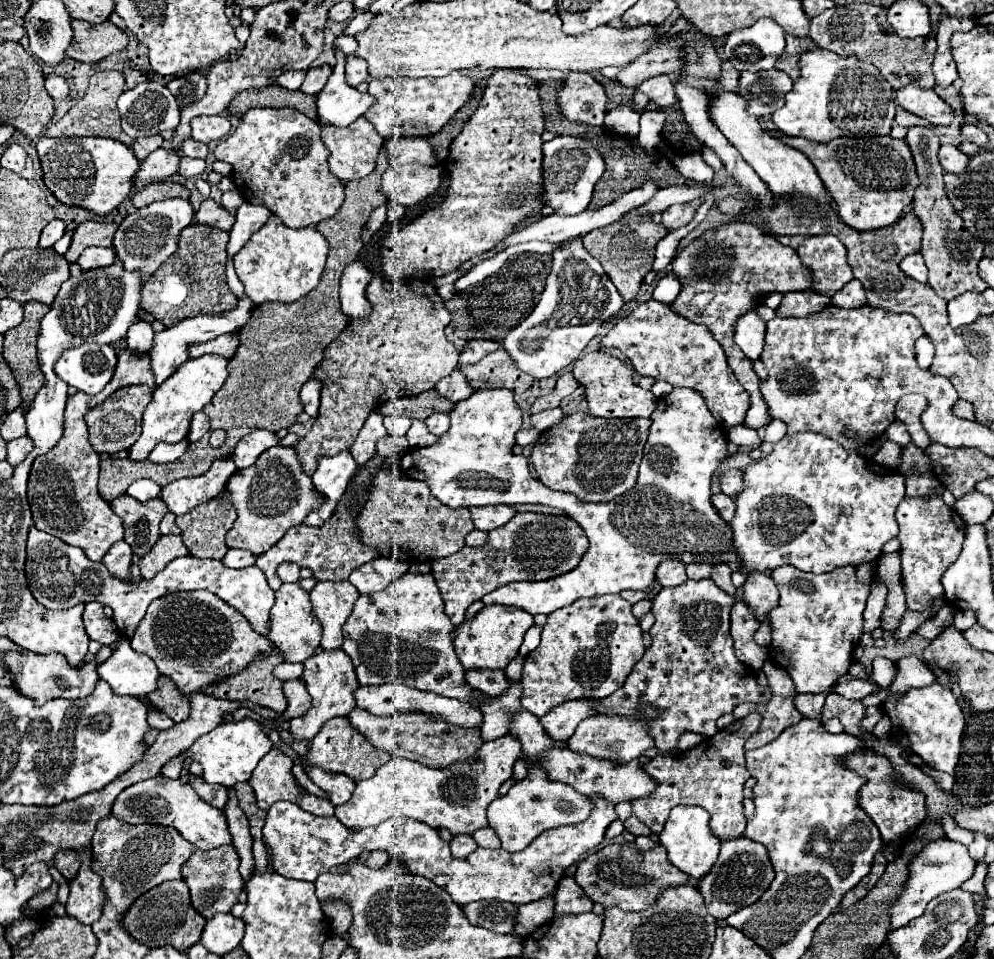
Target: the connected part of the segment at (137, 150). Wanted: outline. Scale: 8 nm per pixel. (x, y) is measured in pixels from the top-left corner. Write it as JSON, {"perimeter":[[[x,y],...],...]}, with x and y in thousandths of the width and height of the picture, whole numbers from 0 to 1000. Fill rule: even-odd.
{"perimeter":[[[156,141],[156,143],[140,143],[134,149],[134,160],[140,168],[144,168],[150,160],[154,160],[156,155],[160,155],[164,151],[164,143]]]}

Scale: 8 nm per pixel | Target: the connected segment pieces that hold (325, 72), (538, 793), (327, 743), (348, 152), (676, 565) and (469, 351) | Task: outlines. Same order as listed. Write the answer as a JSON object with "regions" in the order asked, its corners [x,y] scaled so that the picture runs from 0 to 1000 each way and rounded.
{"regions":[[[[323,68],[323,70],[309,72],[307,84],[303,89],[303,95],[309,97],[309,99],[319,99],[327,91],[331,78],[333,78],[333,70],[331,68]]],[[[536,800],[532,802],[530,812],[516,819],[510,825],[510,829],[500,831],[492,839],[490,856],[492,856],[492,862],[498,864],[498,869],[502,871],[506,885],[524,887],[546,867],[562,862],[562,860],[585,858],[593,848],[595,848],[595,837],[589,829],[580,827],[572,819],[552,814],[544,802]]],[[[337,748],[337,750],[331,750],[329,754],[325,754],[321,764],[313,773],[313,783],[309,785],[309,794],[313,798],[319,798],[327,804],[337,804],[337,806],[351,808],[355,814],[375,810],[375,806],[383,798],[387,798],[391,791],[393,791],[393,787],[385,785],[385,783],[377,781],[373,775],[369,775],[365,764],[361,764],[349,748]]],[[[367,122],[357,124],[351,132],[325,130],[323,132],[323,145],[325,145],[327,153],[331,155],[331,164],[329,164],[331,178],[343,189],[355,189],[355,187],[369,185],[377,176],[377,166],[379,166],[381,155],[387,147]]],[[[671,583],[667,587],[663,587],[663,593],[659,595],[659,604],[665,612],[679,612],[679,610],[685,610],[691,606],[691,600],[689,600],[689,589],[685,585],[677,585],[677,583]]],[[[474,353],[474,356],[470,356],[468,364],[464,366],[464,374],[462,374],[462,379],[464,379],[464,381],[470,381],[470,379],[480,379],[480,376],[482,376],[482,374],[486,374],[490,368],[500,366],[500,364],[502,364],[502,358],[500,358],[500,356]]]]}

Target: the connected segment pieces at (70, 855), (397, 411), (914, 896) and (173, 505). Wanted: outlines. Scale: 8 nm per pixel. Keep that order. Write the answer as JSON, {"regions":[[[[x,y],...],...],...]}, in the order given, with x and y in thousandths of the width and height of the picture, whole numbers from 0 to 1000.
{"regions":[[[[59,887],[59,889],[55,889],[55,904],[59,906],[59,910],[61,910],[67,919],[71,919],[71,917],[77,912],[79,902],[81,902],[81,900],[79,900],[75,887]]],[[[436,406],[426,408],[418,414],[407,414],[407,416],[393,416],[381,424],[381,431],[385,433],[409,433],[413,437],[430,437],[434,431],[452,431],[456,426],[456,420],[446,416],[442,410]]],[[[949,873],[949,875],[933,881],[931,885],[927,885],[921,894],[914,896],[914,914],[908,923],[906,933],[900,937],[900,942],[896,946],[894,971],[900,971],[900,969],[912,965],[916,958],[925,956],[937,937],[945,935],[947,931],[967,925],[967,921],[971,921],[979,910],[981,910],[981,896],[975,892],[973,883],[963,877]]],[[[232,477],[228,479],[218,479],[214,481],[212,489],[202,495],[202,497],[188,497],[188,499],[178,499],[164,508],[162,520],[168,525],[170,533],[176,537],[184,537],[198,529],[204,522],[210,522],[212,518],[218,518],[224,510],[230,497],[238,491],[236,483]]]]}

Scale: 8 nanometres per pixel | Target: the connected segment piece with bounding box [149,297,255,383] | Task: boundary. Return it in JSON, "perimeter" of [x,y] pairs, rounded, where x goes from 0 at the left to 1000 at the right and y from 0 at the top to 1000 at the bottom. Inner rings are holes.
{"perimeter":[[[242,310],[238,314],[238,320],[228,324],[228,326],[210,326],[210,328],[198,328],[192,333],[184,333],[182,337],[178,337],[176,341],[164,343],[162,347],[156,349],[154,362],[152,362],[152,383],[154,389],[158,393],[158,399],[164,399],[168,393],[172,393],[188,374],[190,374],[190,360],[192,358],[204,358],[204,356],[212,356],[224,347],[238,347],[240,343],[244,343],[244,339],[248,337],[248,333],[253,331],[255,324],[255,314],[251,310]]]}

